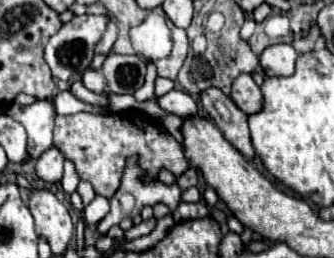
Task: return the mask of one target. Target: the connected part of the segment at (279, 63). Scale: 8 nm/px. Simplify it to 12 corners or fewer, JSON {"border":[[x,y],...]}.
{"border":[[286,43],[260,55],[264,73],[292,75],[296,51]]}

